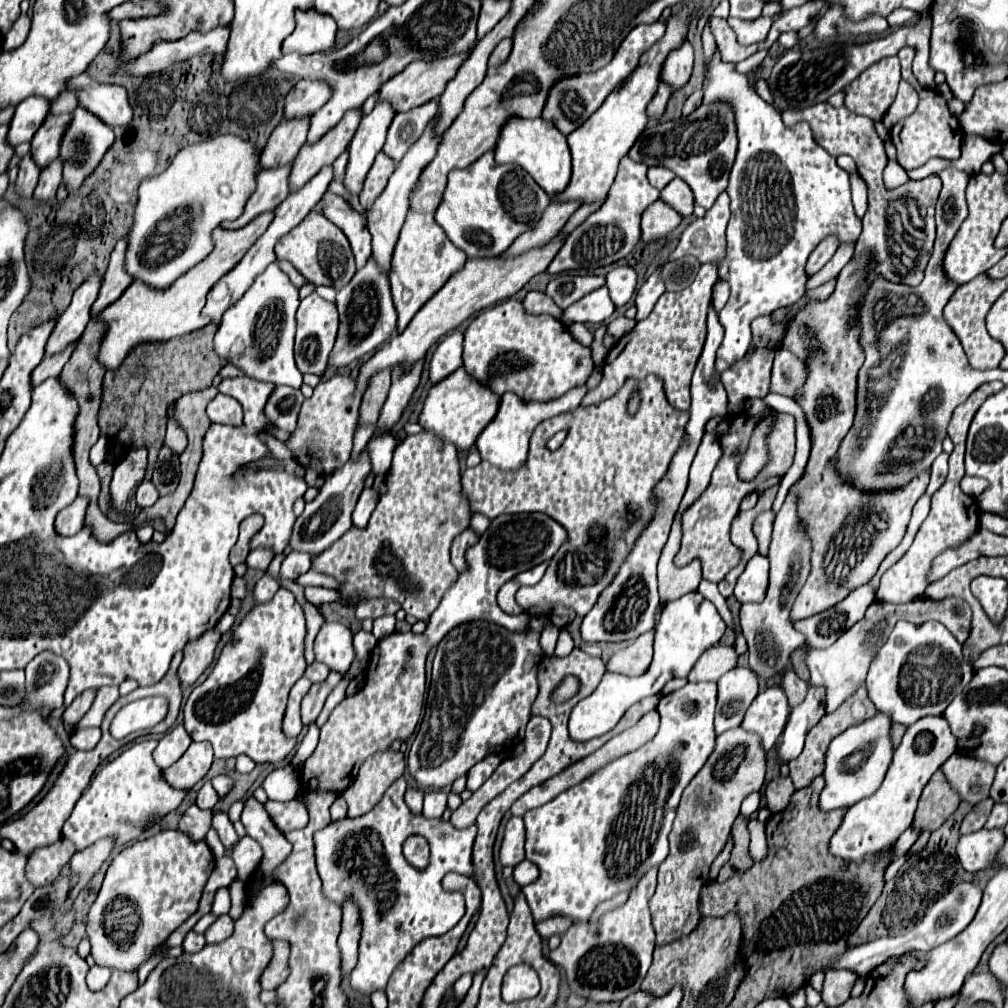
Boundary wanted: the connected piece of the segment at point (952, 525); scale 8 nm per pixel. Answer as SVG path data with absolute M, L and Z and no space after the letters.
M993 381L985 383L982 388L978 388L978 392L974 392L970 396L970 400L966 400L964 404L960 404L954 414L952 414L952 420L950 420L950 426L948 426L948 436L950 440L954 442L954 452L950 454L950 472L948 472L948 478L946 482L942 484L940 490L934 492L932 496L932 510L928 514L928 518L924 520L924 524L920 526L910 550L890 568L882 574L882 580L880 580L880 588L878 588L878 600L882 602L894 602L894 604L904 604L908 600L916 600L916 598L922 598L924 596L924 590L928 586L926 582L926 574L930 570L930 564L932 560L948 550L948 548L956 548L960 546L968 536L972 536L978 528L978 514L980 514L980 508L978 508L978 502L972 498L972 496L966 496L962 490L960 490L960 480L964 476L964 444L966 444L966 434L968 434L968 426L976 414L976 410L980 408L980 404L990 396L990 394L996 394L998 390L1002 390L1002 382Z

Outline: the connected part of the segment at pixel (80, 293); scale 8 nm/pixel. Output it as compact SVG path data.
M94 274L74 292L70 306L60 314L58 324L46 344L46 356L60 352L60 348L66 348L66 344L72 344L82 336L90 320L90 308L100 292L100 284L102 284L102 276Z

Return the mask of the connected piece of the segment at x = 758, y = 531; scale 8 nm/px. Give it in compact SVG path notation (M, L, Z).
M764 510L754 518L754 524L752 524L752 532L758 540L758 554L762 554L762 556L768 556L774 518L776 518L776 514L772 510Z

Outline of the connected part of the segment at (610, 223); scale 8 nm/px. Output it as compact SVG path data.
M628 156L622 158L616 174L616 182L612 184L608 194L608 200L598 212L586 218L586 222L582 222L568 236L566 244L562 246L554 262L548 266L548 274L560 274L564 270L594 270L600 266L614 264L616 260L622 260L632 252L632 248L640 240L640 216L660 196L660 192L650 186L646 178L646 170L648 166L632 162Z

